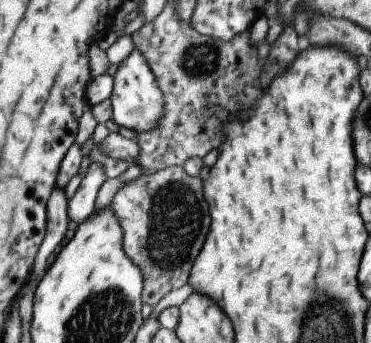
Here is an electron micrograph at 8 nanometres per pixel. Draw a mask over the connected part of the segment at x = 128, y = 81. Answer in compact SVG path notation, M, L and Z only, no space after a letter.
M135 48L122 63L119 63L118 71L113 77L113 92L110 97L112 121L118 127L132 129L138 134L158 130L160 117L164 115L164 93L142 53Z

